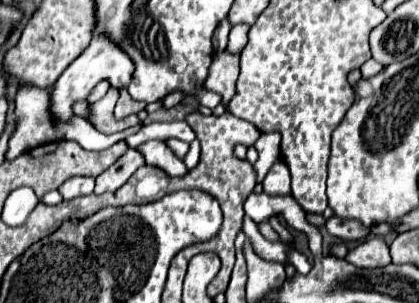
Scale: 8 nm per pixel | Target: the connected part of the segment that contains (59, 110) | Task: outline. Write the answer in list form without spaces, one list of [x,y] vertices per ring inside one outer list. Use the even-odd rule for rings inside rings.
[[[105,35],[93,37],[91,45],[65,69],[65,73],[53,85],[53,89],[51,89],[51,101],[49,101],[51,119],[55,123],[65,123],[65,121],[73,119],[75,117],[73,105],[77,101],[81,101],[81,99],[87,99],[101,79],[109,79],[111,87],[115,87],[115,89],[127,87],[129,79],[133,75],[133,69],[135,69],[133,61],[115,43],[111,43],[109,37],[105,37]]]

